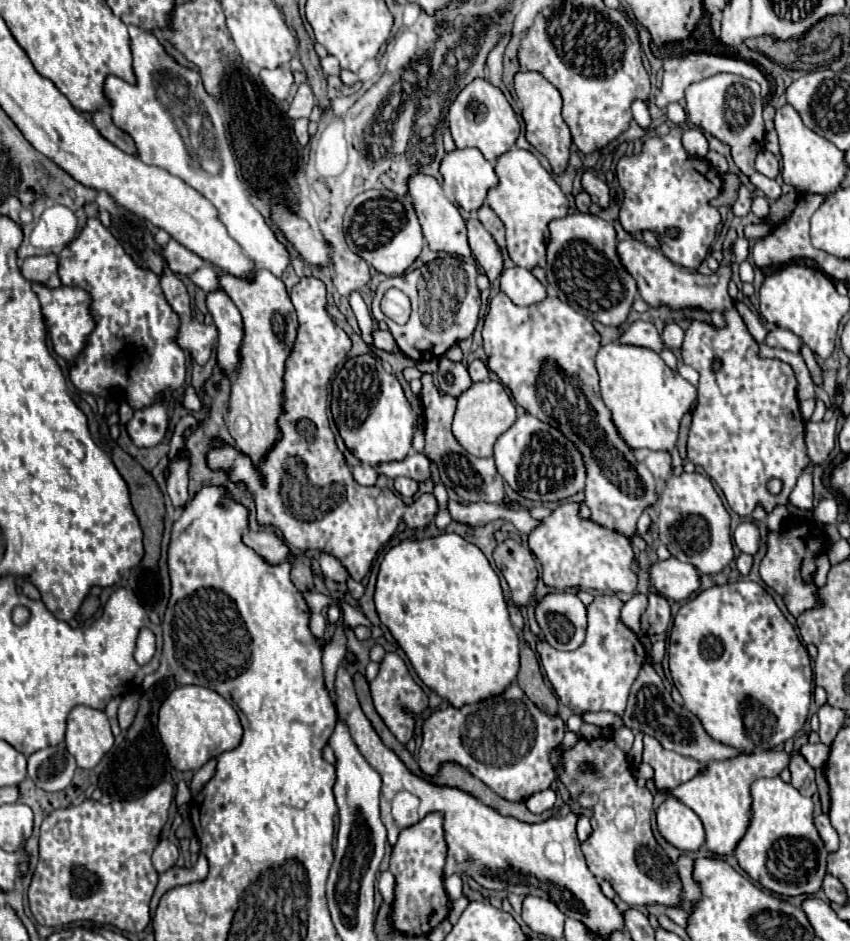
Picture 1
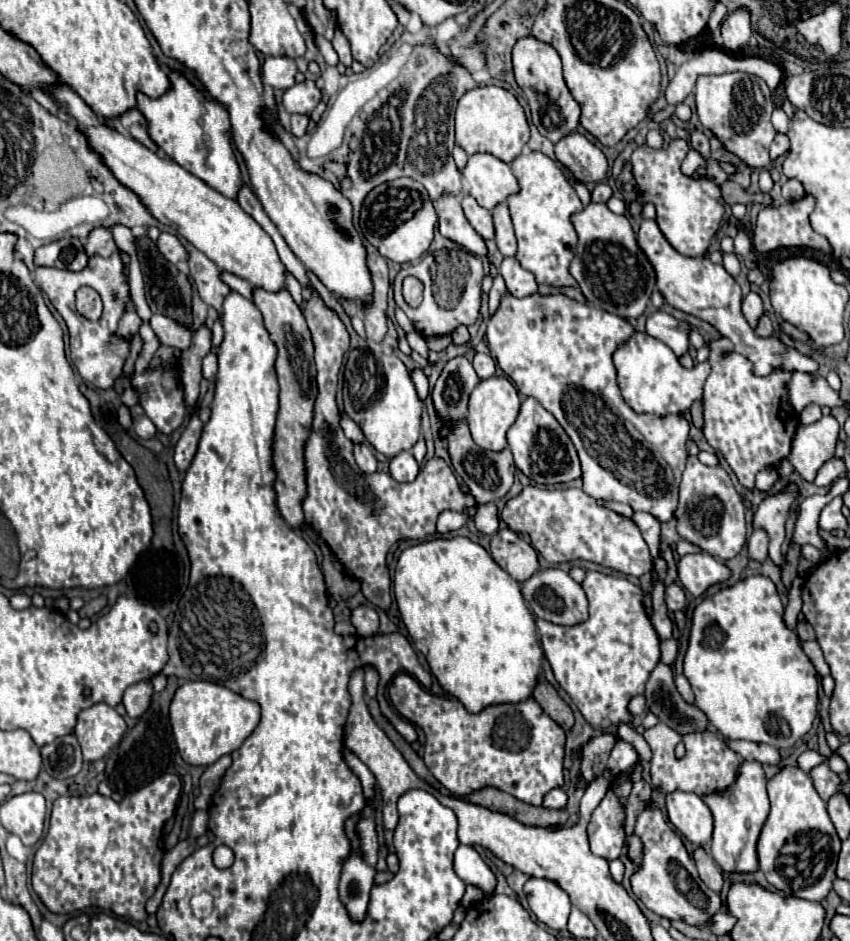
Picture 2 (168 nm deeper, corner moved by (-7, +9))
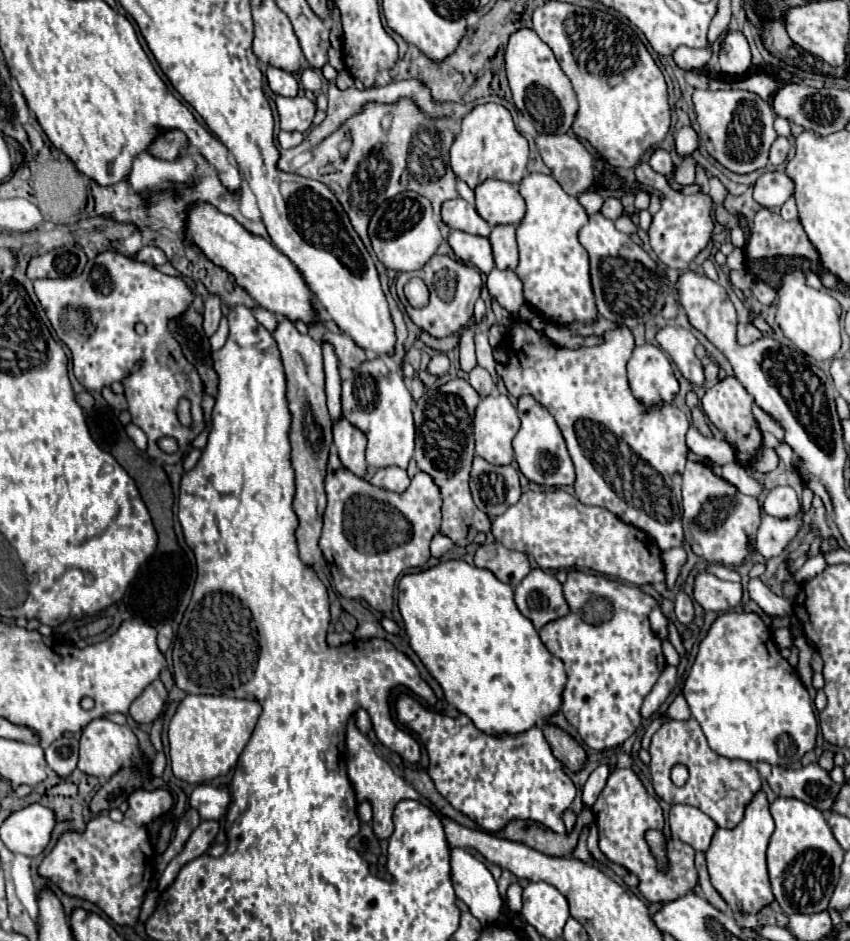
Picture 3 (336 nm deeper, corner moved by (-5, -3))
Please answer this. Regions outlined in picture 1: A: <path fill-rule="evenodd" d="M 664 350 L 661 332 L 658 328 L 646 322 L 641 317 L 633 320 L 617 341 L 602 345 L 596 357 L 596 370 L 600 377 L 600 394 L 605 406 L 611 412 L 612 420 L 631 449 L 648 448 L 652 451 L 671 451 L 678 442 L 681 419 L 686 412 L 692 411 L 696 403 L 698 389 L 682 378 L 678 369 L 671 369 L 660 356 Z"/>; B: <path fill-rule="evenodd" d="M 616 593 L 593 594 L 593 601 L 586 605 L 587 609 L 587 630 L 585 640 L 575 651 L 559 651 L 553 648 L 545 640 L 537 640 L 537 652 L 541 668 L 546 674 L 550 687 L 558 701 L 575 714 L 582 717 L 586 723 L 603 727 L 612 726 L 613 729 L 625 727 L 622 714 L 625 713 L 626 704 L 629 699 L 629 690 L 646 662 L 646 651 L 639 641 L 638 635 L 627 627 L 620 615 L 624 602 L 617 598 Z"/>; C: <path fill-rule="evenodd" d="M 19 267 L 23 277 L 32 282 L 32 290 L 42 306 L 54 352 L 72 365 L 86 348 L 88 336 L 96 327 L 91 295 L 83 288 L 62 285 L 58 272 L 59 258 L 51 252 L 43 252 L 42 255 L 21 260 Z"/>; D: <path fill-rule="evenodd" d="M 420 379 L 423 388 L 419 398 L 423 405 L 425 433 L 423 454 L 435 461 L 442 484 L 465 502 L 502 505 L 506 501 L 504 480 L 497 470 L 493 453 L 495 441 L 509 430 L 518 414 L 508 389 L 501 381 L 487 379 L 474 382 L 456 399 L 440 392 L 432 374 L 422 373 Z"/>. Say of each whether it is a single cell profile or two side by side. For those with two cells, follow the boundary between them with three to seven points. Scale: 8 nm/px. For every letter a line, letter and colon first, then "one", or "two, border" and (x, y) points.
A: two, border (617, 341), (631, 345), (641, 345), (659, 353)
B: two, border (580, 715), (585, 712), (602, 710), (612, 711), (621, 715)
C: two, border (32, 283), (40, 282), (49, 287), (61, 285)
D: two, border (456, 399), (451, 423), (452, 434), (471, 454), (492, 456)

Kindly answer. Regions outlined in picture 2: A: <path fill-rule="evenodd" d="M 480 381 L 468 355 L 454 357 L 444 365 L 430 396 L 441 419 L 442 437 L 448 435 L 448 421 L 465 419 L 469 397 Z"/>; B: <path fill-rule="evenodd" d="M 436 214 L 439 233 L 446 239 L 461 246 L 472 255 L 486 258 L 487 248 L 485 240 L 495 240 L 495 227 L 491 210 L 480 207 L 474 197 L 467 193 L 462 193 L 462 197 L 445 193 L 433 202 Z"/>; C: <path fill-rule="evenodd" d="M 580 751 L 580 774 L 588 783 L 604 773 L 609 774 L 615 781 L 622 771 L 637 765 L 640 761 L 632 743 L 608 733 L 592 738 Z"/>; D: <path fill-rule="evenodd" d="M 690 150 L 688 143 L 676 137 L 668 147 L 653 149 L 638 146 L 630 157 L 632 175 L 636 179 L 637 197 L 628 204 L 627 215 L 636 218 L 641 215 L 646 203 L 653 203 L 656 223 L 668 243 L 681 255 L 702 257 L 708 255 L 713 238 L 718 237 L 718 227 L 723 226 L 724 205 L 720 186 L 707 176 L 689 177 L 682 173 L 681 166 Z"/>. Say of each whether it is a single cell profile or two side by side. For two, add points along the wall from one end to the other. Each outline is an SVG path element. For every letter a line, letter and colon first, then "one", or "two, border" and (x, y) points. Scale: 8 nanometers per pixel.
A: one
B: two, border (461, 197), (461, 209), (465, 218), (484, 240)
C: two, border (617, 738), (606, 760), (604, 772)
D: one

